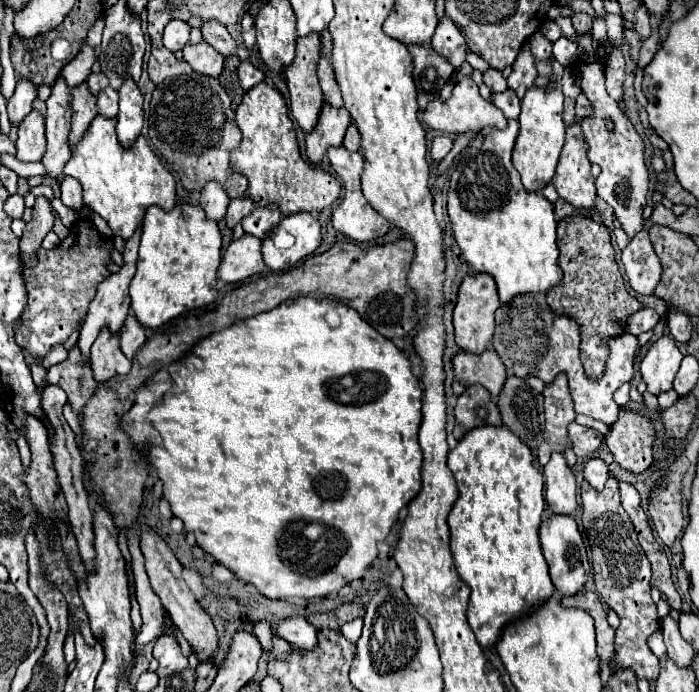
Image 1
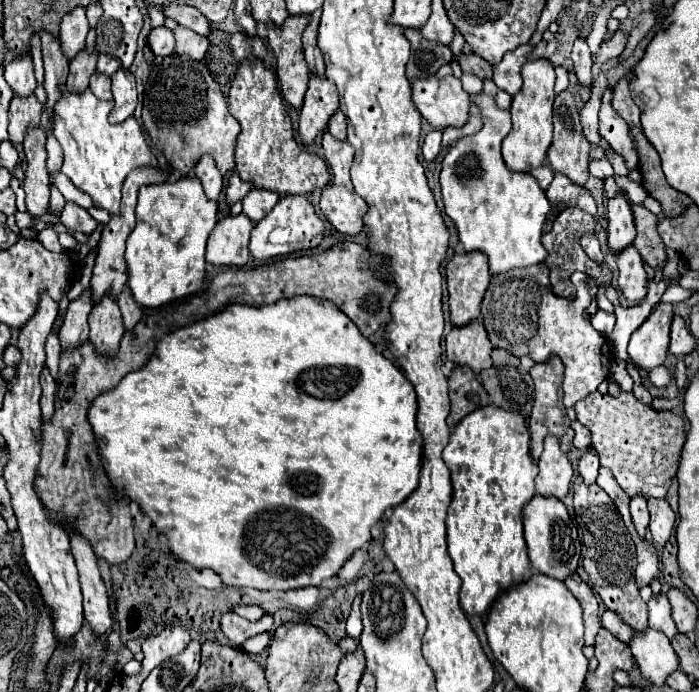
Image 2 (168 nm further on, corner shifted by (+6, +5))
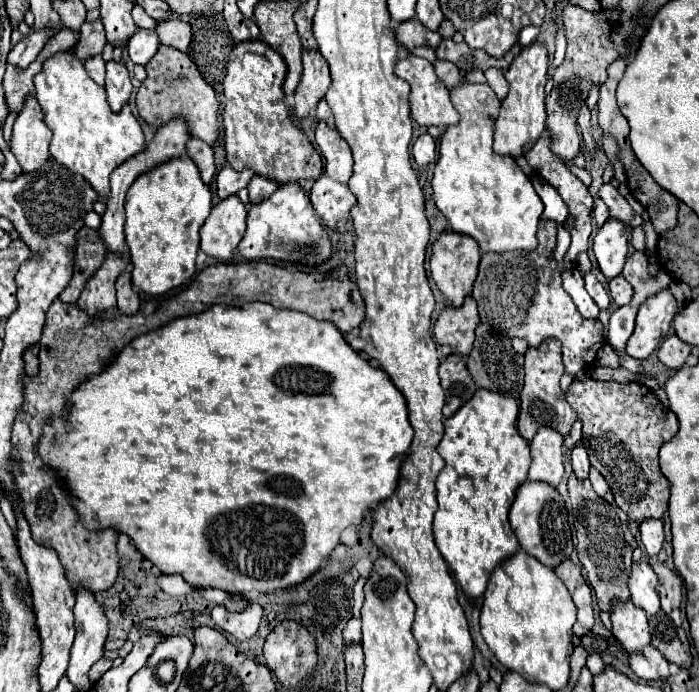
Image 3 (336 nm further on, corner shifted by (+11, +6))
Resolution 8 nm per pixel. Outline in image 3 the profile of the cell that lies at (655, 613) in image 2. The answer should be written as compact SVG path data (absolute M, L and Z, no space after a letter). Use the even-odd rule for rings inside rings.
M639 560L631 564L631 574L629 574L629 592L631 592L631 602L639 608L643 608L649 616L655 616L661 610L659 604L659 594L655 592L657 586L657 574L653 568L647 564L647 560Z

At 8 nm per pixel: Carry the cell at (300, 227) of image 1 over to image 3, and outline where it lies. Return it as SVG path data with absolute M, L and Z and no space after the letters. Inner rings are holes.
M281 184L267 200L251 204L247 212L247 230L237 252L247 260L281 260L319 266L331 258L331 240L303 188L299 184Z

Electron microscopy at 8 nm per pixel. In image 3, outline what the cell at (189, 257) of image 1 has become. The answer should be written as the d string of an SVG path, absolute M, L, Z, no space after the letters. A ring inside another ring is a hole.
M189 156L161 164L153 172L141 174L125 200L125 238L133 264L133 286L149 296L165 294L189 284L195 274L199 250L199 228L211 212L211 192L201 180Z

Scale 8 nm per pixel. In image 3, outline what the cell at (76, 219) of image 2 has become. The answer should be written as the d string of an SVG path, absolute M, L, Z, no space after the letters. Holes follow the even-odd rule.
M83 226L77 234L77 264L73 270L73 278L67 284L67 288L59 294L59 298L67 304L75 304L81 290L85 288L87 280L103 264L105 256L107 256L107 248L105 248L105 242L101 240L99 232Z

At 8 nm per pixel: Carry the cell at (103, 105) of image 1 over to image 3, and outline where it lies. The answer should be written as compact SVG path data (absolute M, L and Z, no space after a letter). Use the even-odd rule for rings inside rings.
M91 56L89 62L85 62L85 68L87 68L87 74L89 74L99 86L105 84L105 62L103 62L101 56Z

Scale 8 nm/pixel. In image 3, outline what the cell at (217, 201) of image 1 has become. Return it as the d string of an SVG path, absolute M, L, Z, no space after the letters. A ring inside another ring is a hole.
M191 138L187 144L187 154L193 158L193 162L197 164L201 178L205 184L211 182L213 174L215 174L215 162L213 162L213 148L209 144L205 144L203 140Z

